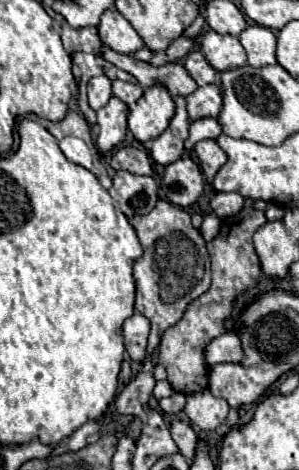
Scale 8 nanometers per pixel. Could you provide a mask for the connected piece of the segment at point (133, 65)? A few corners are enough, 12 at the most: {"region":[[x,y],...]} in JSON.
{"region":[[102,47],[102,57],[148,89],[162,85],[172,97],[198,85],[182,63],[152,67]]}

